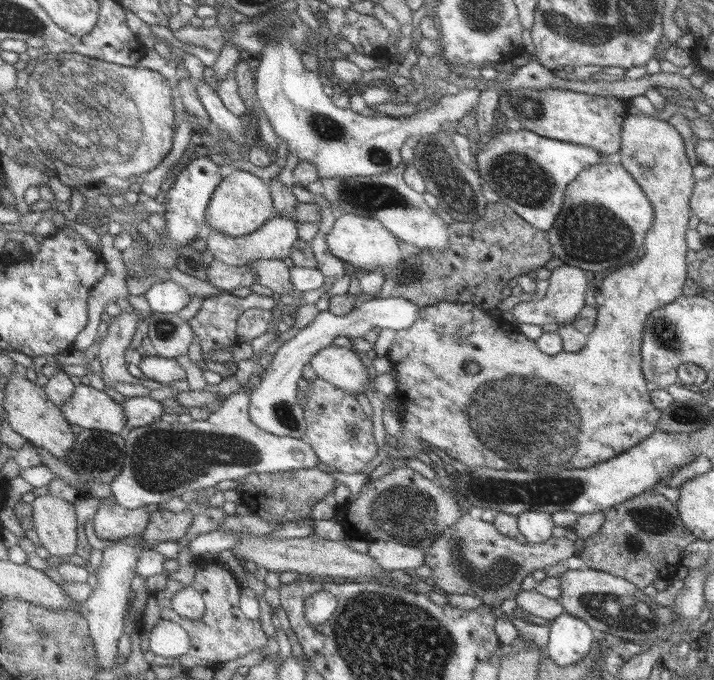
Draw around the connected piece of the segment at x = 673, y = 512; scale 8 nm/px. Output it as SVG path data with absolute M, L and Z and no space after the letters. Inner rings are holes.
M652 489L610 508L604 514L604 518L604 525L602 525L600 531L586 539L584 551L580 554L574 552L574 556L582 559L584 569L598 570L612 574L617 578L624 578L640 590L652 585L654 580L662 579L667 582L673 580L678 567L683 566L682 552L690 543L697 540L690 534L690 530L682 524L674 504Z

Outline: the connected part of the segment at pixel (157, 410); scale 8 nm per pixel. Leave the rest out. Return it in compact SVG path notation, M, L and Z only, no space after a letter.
M149 396L127 398L123 405L126 409L128 431L154 424L162 418L166 410L162 401Z

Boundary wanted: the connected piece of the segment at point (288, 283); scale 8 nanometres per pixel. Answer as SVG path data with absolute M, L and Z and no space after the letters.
M256 260L247 264L258 275L257 283L270 288L280 295L291 295L296 292L293 287L288 266L282 260Z

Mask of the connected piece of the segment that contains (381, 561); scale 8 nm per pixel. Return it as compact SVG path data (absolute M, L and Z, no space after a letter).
M369 542L368 555L382 571L417 569L424 565L426 551L398 542Z

